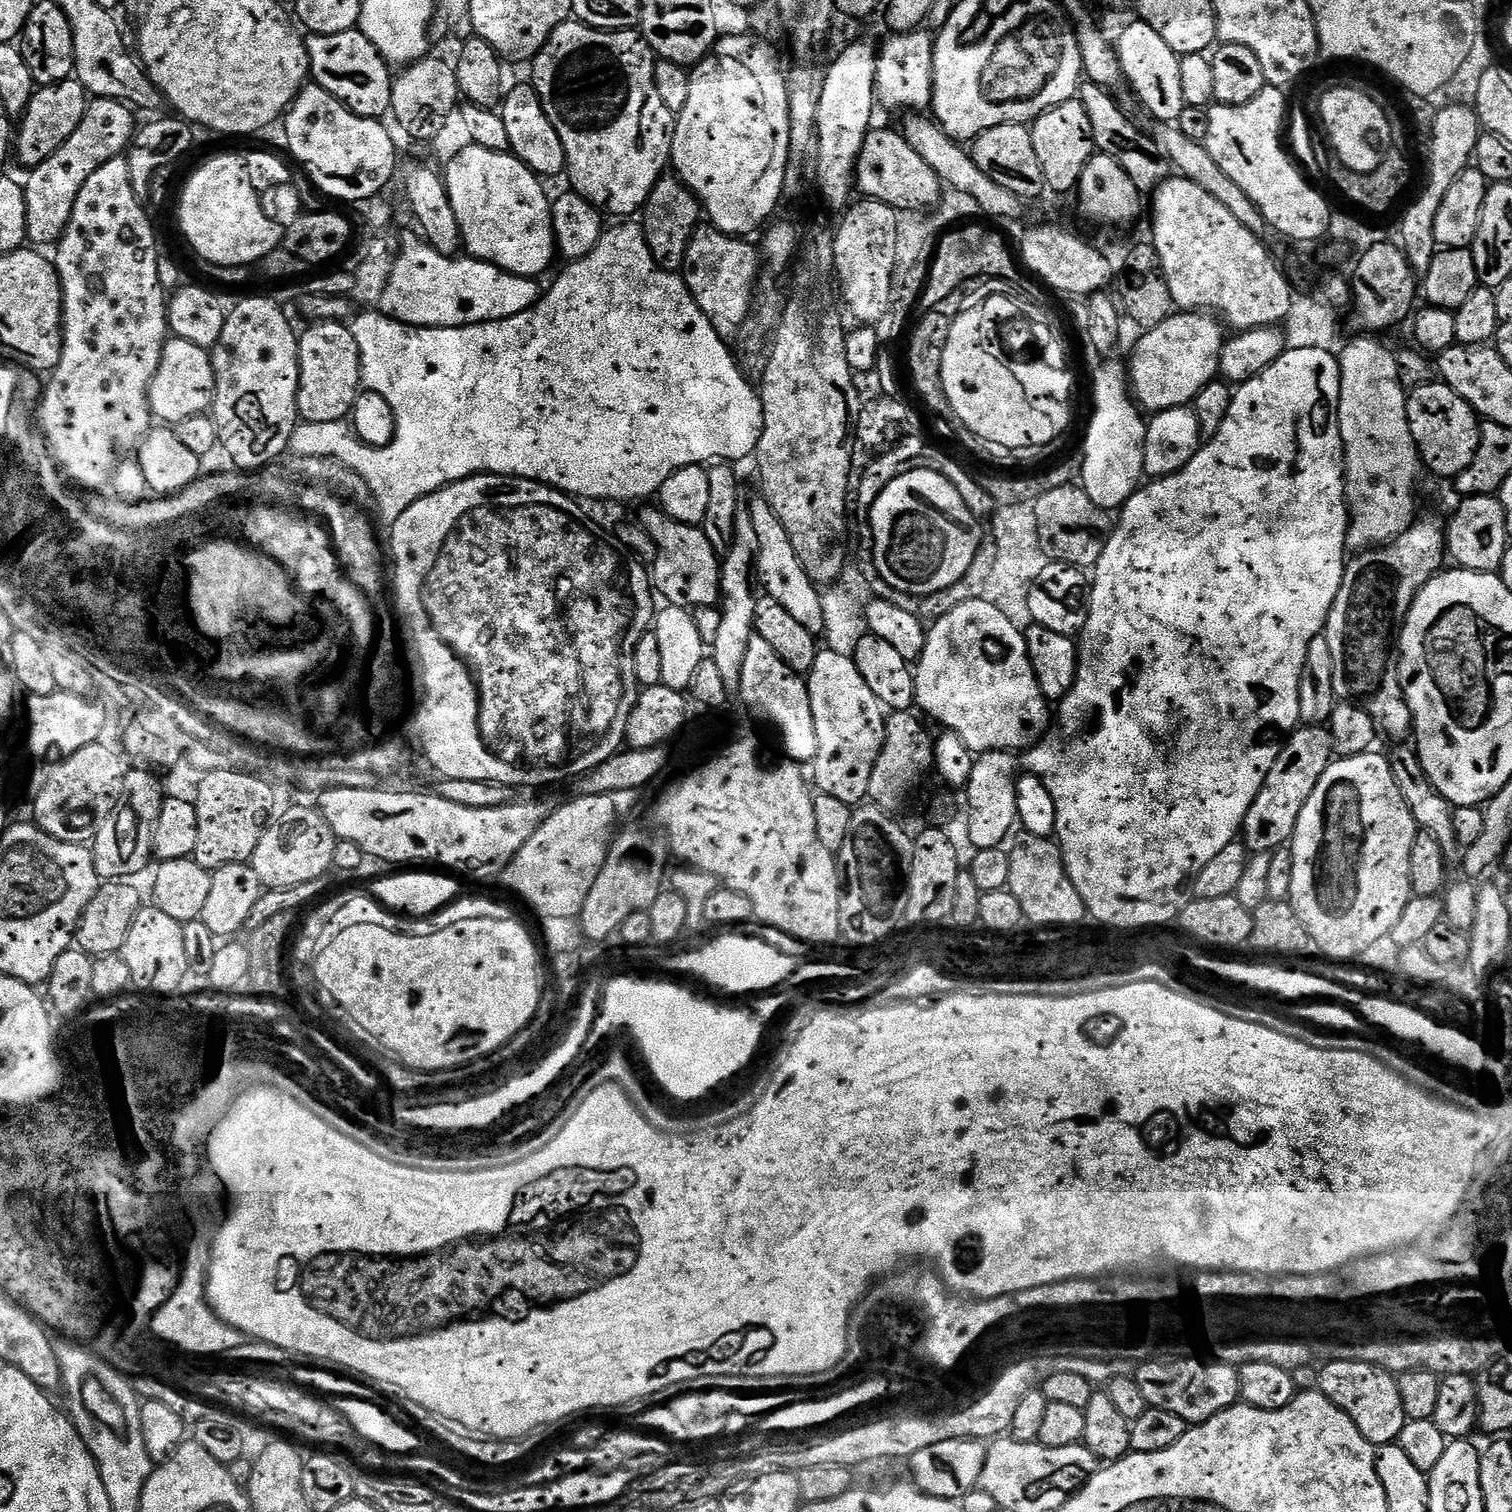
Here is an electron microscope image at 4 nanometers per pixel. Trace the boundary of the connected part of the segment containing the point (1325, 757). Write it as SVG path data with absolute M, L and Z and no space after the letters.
M1300 726L1285 739L1278 762L1270 766L1270 774L1266 774L1266 782L1262 782L1262 790L1258 790L1258 798L1254 798L1244 819L1242 843L1249 853L1272 854L1291 841L1298 826L1298 814L1302 814L1302 806L1306 806L1310 794L1314 794L1318 778L1326 774L1333 759L1332 734L1327 727Z

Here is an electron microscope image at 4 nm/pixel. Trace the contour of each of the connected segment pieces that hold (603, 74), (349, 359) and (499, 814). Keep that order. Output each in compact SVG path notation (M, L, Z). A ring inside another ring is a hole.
M569 22L558 26L554 34L546 42L546 46L536 55L535 60L531 61L532 68L531 83L534 85L537 94L540 96L542 106L546 110L546 118L554 122L554 130L558 130L558 138L562 138L562 146L566 150L566 180L569 180L571 191L576 192L582 198L586 198L594 207L600 209L601 213L609 217L632 218L632 216L643 209L648 201L650 190L660 181L661 176L665 175L672 158L672 130L674 127L674 114L666 110L666 105L662 103L662 97L654 86L654 70L656 69L657 57L654 55L651 46L644 40L643 35L636 30L601 30L590 28L587 24L579 22Z
M317 320L307 326L298 336L300 381L296 410L299 419L305 424L347 421L362 392L358 342L354 342L351 327L338 320Z
M380 786L374 789L336 788L319 794L318 811L332 833L336 835L337 841L352 842L361 848L365 857L372 859L373 856L374 859L385 860L388 864L416 866L419 865L416 864L419 860L429 860L432 863L429 865L439 866L453 873L461 872L462 875L473 876L476 880L488 880L491 876L499 877L550 813L549 806L523 798L506 806L474 810L470 806L458 806L458 802L446 802L446 798L439 794L427 796L428 792L424 790L406 790L408 792L383 792L383 790L384 788Z

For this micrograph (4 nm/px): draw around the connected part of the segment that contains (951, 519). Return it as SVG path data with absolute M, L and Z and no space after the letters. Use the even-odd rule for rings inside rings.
M920 468L894 478L873 502L870 539L876 572L896 592L905 592L911 598L929 596L955 586L968 575L970 564L980 548L981 525L971 516L962 497L942 473Z

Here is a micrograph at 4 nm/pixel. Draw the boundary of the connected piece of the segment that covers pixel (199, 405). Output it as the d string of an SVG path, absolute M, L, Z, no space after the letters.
M165 340L160 365L148 387L148 409L153 417L165 425L174 426L182 422L182 418L205 415L211 409L214 393L216 375L209 349L185 340Z

